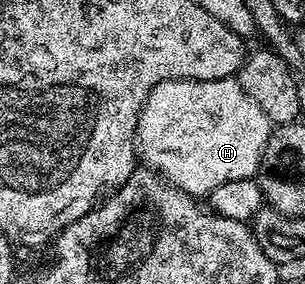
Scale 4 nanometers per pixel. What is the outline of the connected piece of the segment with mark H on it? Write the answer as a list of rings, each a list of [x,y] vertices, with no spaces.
[[[236,77],[213,81],[163,81],[150,91],[136,118],[138,157],[169,185],[200,199],[234,179],[255,178],[273,123],[242,91]]]

